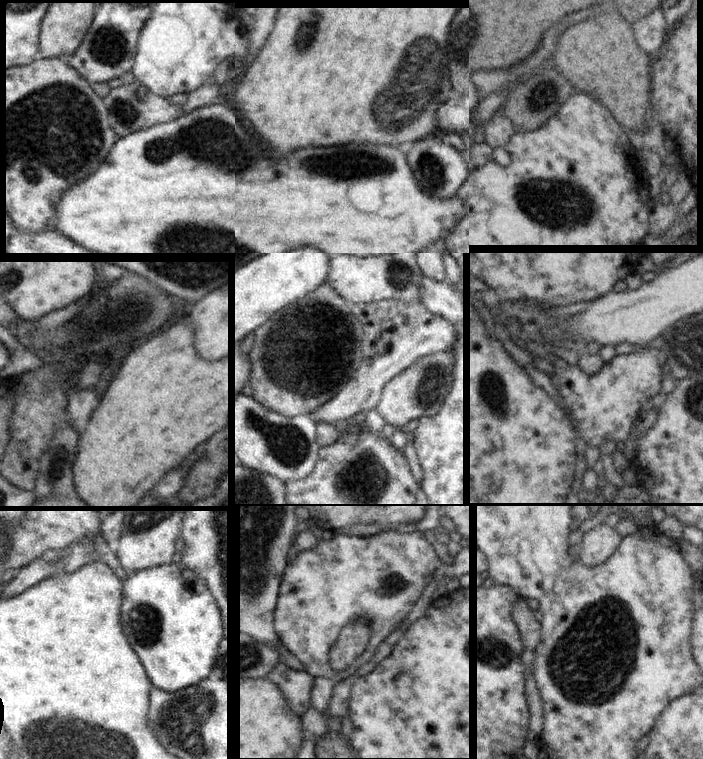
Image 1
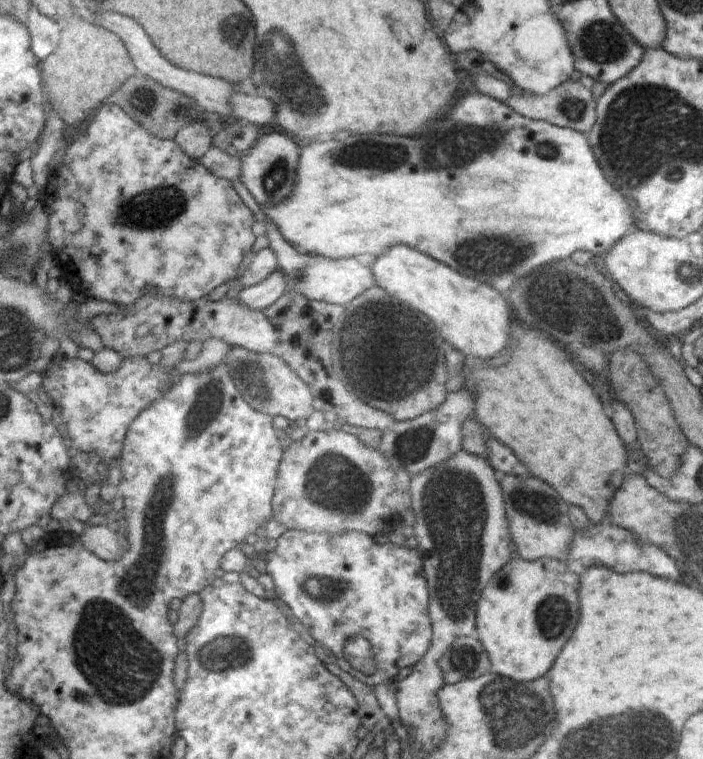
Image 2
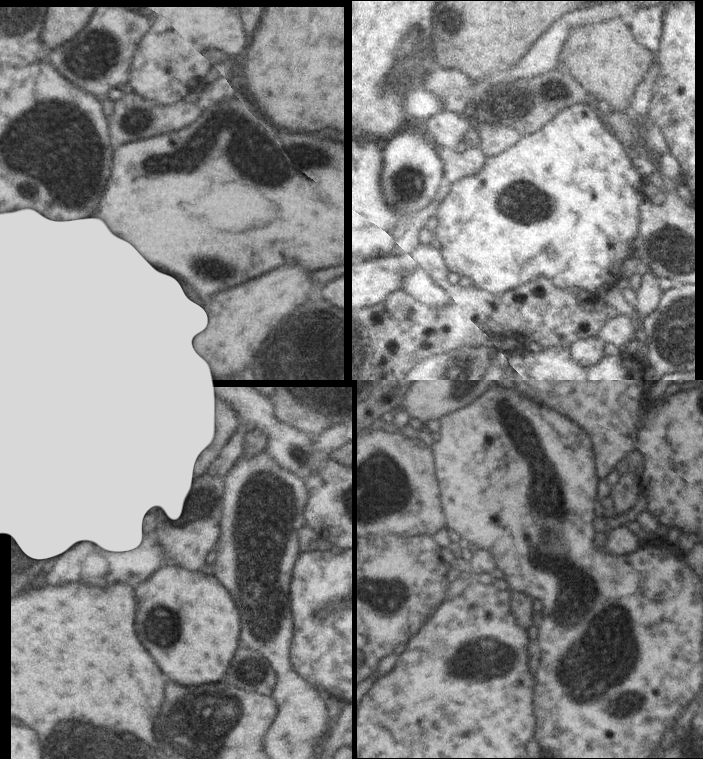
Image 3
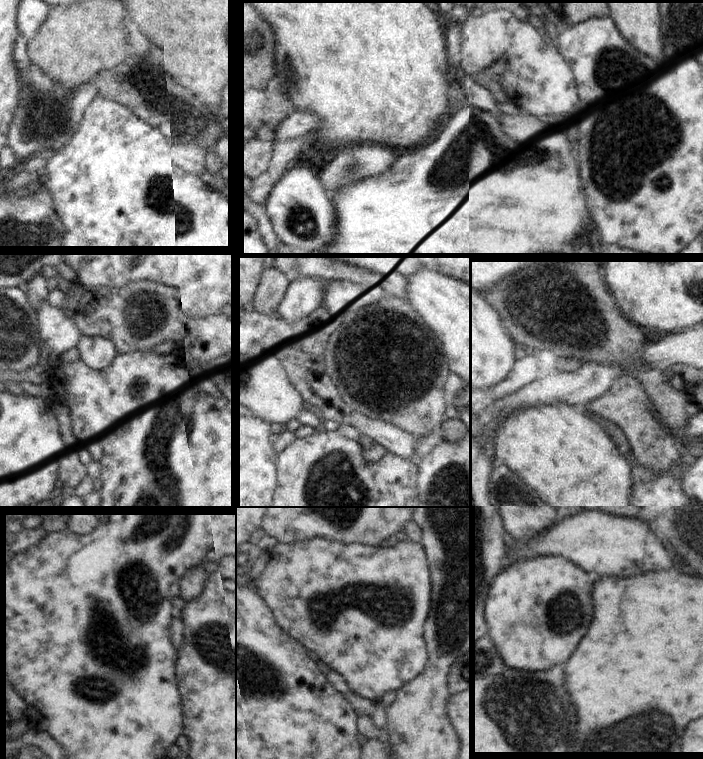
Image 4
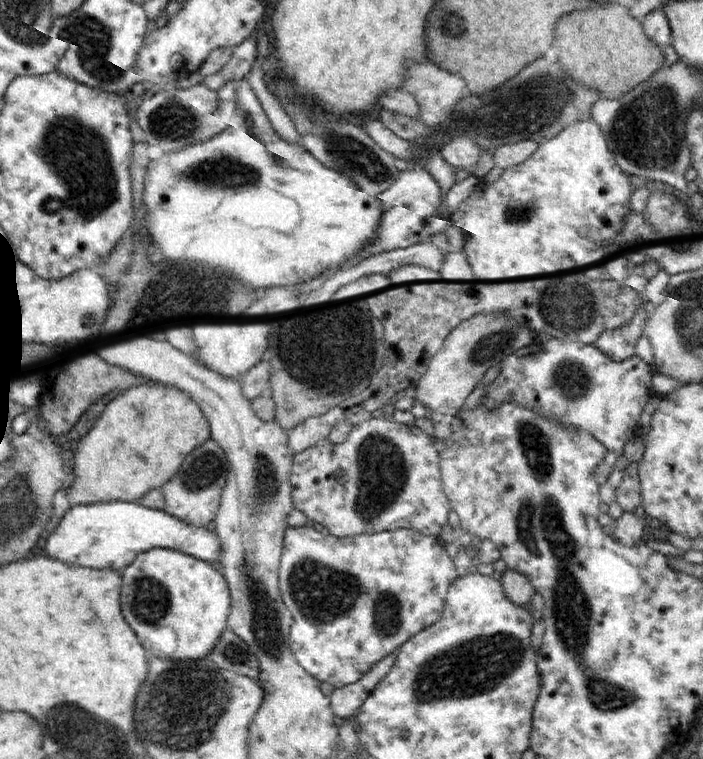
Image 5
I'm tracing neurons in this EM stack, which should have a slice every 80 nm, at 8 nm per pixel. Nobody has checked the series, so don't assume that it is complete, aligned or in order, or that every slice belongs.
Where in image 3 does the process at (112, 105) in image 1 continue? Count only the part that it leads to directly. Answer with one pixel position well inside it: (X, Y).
(135, 118)

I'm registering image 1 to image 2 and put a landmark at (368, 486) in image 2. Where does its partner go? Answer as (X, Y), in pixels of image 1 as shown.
(327, 483)

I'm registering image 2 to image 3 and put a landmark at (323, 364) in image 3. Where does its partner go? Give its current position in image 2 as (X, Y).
(376, 352)

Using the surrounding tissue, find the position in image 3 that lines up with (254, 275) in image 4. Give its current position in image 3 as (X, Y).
(447, 245)

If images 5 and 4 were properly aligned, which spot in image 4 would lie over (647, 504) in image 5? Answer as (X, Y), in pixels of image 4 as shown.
(51, 483)

